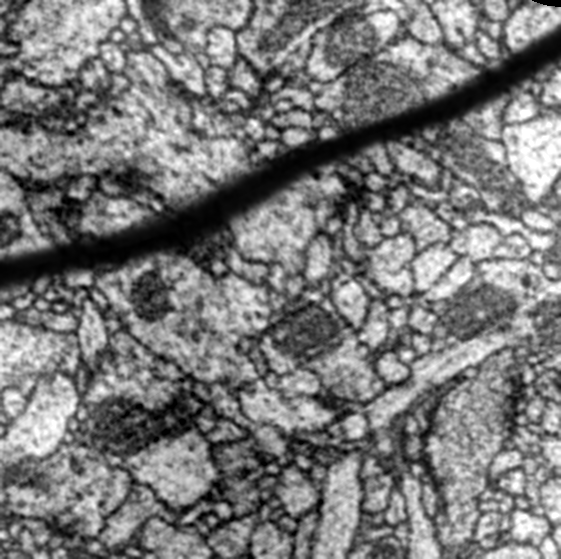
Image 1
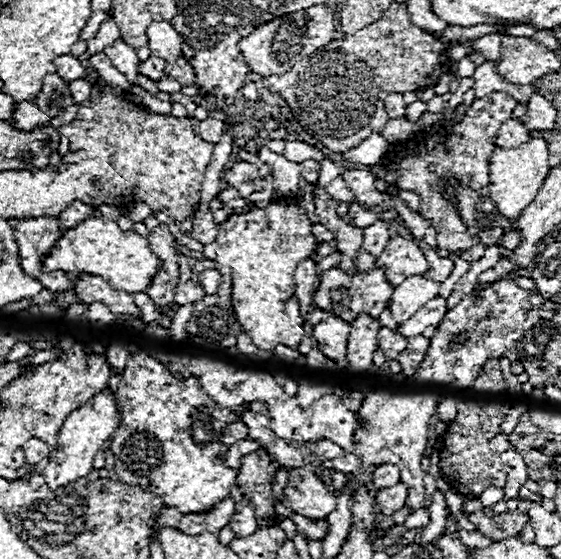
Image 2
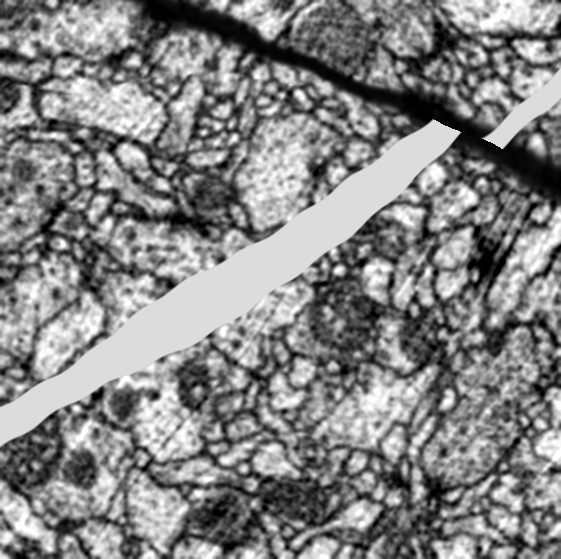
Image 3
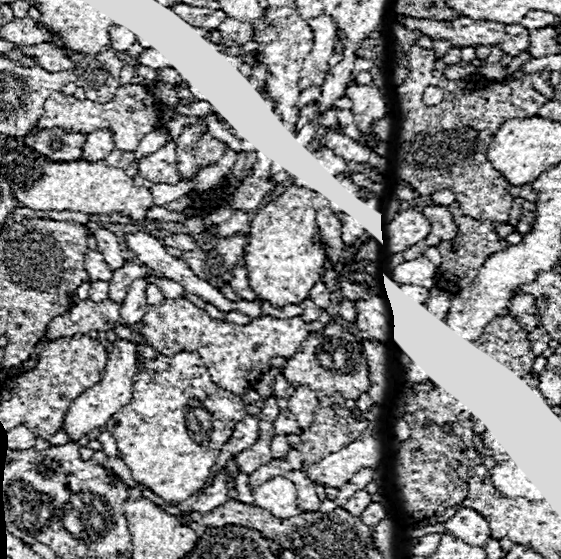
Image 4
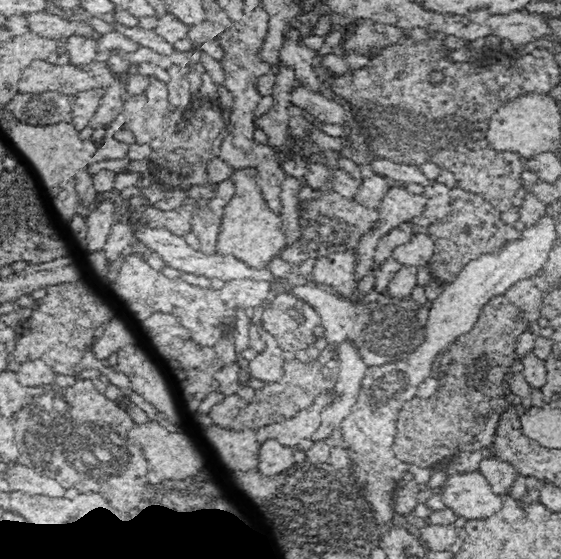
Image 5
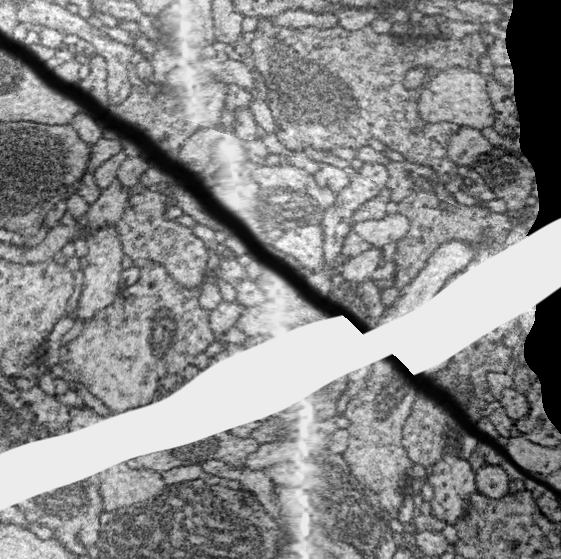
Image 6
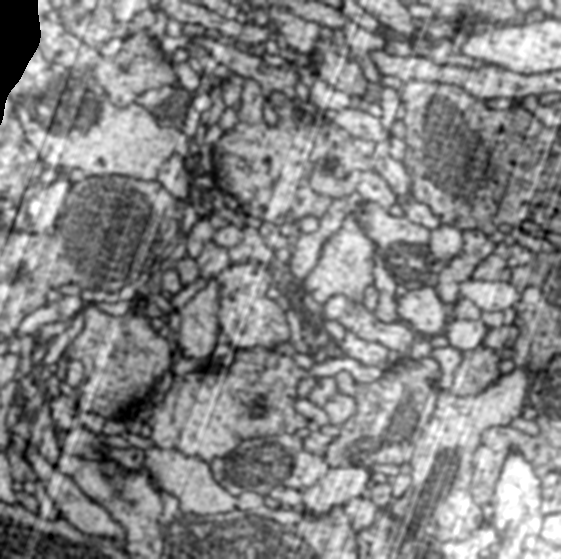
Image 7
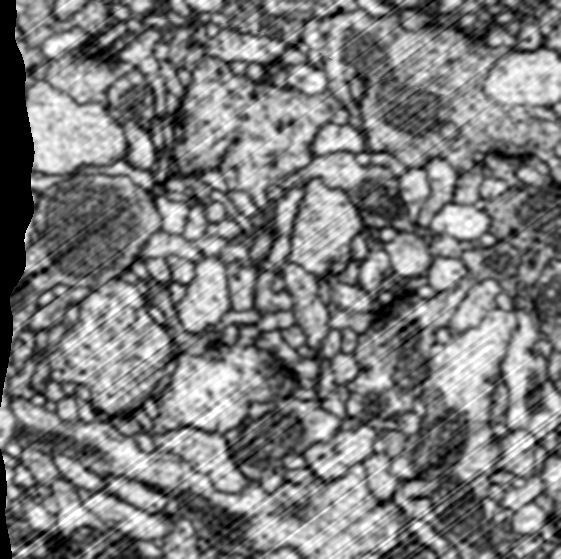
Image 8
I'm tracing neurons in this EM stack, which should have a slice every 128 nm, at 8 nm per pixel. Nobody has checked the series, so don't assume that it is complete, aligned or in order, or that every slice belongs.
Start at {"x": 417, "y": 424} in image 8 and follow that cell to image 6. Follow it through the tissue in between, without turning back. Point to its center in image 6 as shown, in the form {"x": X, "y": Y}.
{"x": 339, "y": 443}

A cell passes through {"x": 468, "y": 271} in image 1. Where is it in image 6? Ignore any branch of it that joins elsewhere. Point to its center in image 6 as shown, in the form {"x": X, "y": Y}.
{"x": 359, "y": 269}

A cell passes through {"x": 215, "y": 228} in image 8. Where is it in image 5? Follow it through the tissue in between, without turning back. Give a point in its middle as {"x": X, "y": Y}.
{"x": 179, "y": 222}

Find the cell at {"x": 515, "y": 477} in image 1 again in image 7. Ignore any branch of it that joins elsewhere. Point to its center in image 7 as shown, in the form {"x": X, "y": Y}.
{"x": 559, "y": 529}

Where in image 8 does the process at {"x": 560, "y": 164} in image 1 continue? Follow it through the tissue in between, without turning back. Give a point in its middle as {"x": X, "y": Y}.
{"x": 521, "y": 80}

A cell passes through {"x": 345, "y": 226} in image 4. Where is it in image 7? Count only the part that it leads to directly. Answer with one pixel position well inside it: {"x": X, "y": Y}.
{"x": 395, "y": 174}

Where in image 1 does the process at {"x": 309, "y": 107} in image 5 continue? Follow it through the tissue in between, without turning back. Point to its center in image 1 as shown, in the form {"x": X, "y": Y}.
{"x": 420, "y": 166}

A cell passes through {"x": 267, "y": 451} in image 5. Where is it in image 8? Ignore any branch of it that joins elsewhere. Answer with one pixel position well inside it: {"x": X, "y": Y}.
{"x": 382, "y": 483}

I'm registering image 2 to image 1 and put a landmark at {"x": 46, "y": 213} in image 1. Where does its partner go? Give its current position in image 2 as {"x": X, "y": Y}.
{"x": 26, "y": 252}

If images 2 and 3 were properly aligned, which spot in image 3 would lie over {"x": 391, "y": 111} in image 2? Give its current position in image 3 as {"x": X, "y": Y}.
{"x": 380, "y": 78}

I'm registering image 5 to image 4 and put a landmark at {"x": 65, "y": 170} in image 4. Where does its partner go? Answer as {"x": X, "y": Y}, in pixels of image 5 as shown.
{"x": 37, "y": 145}

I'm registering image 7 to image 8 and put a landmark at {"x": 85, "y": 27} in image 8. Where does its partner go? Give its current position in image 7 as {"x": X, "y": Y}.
{"x": 143, "y": 29}

